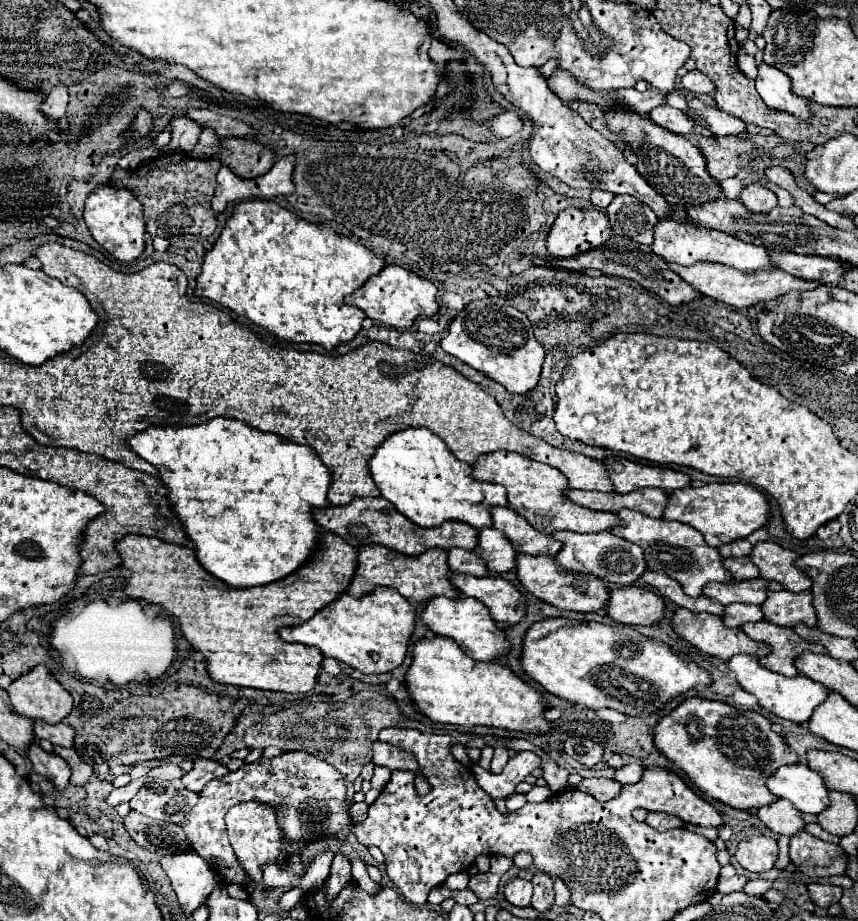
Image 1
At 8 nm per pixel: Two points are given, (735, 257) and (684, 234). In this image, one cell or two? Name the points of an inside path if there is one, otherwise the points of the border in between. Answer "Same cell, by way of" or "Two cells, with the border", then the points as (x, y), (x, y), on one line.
Same cell, by way of (707, 248)

